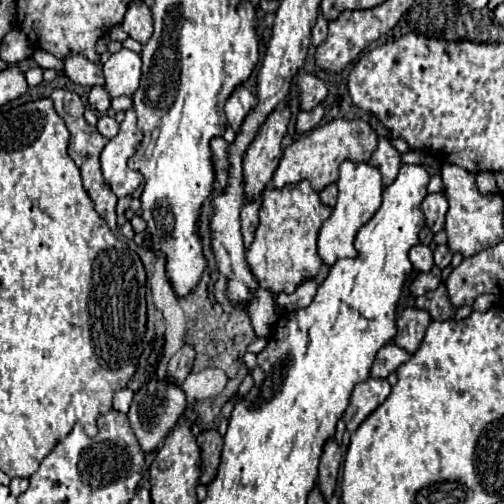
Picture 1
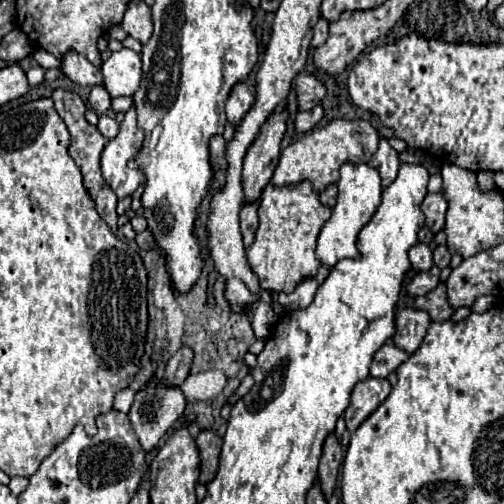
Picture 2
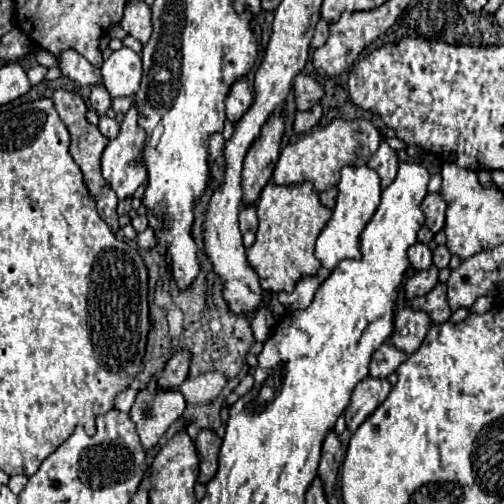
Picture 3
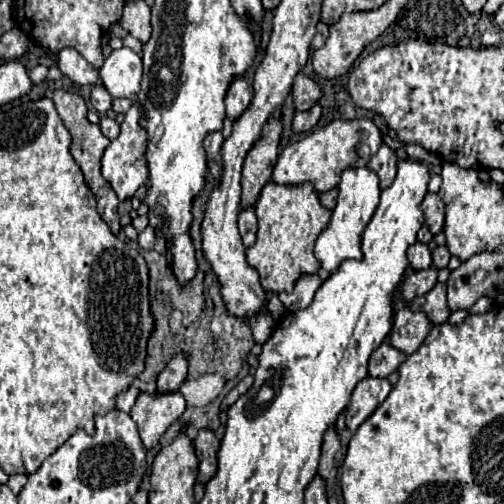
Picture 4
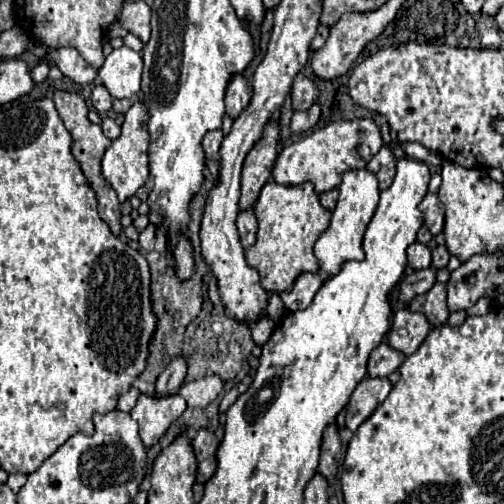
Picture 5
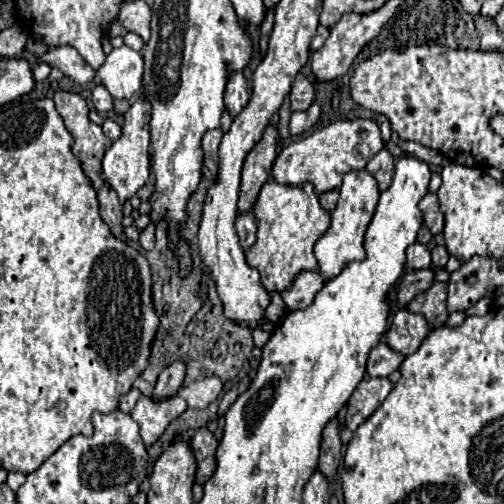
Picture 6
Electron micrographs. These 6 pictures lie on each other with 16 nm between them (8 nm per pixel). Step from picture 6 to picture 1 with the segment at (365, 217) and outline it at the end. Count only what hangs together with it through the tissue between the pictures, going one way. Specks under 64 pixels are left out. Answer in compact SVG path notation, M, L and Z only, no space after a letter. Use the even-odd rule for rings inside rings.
M342 162L340 180L338 180L338 202L332 210L332 216L322 224L318 234L318 256L326 266L332 266L340 258L356 258L358 252L354 248L356 232L376 214L382 204L382 178L376 168L370 164Z

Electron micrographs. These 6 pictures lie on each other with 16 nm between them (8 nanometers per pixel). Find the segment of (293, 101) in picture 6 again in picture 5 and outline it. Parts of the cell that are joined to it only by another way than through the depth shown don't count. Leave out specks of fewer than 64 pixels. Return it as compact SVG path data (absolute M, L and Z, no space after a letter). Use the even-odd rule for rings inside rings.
M298 74L292 84L292 108L294 110L308 110L318 98L318 88L312 80L304 74Z

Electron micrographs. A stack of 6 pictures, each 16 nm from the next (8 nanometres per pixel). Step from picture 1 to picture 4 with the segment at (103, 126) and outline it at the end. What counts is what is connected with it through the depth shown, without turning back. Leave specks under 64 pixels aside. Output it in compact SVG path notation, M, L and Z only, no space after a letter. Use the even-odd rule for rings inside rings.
M104 116L104 118L102 118L100 128L102 128L104 136L106 136L106 138L110 138L110 140L118 138L118 134L120 134L120 126L118 126L118 124L116 124L112 118L108 118L108 116Z

